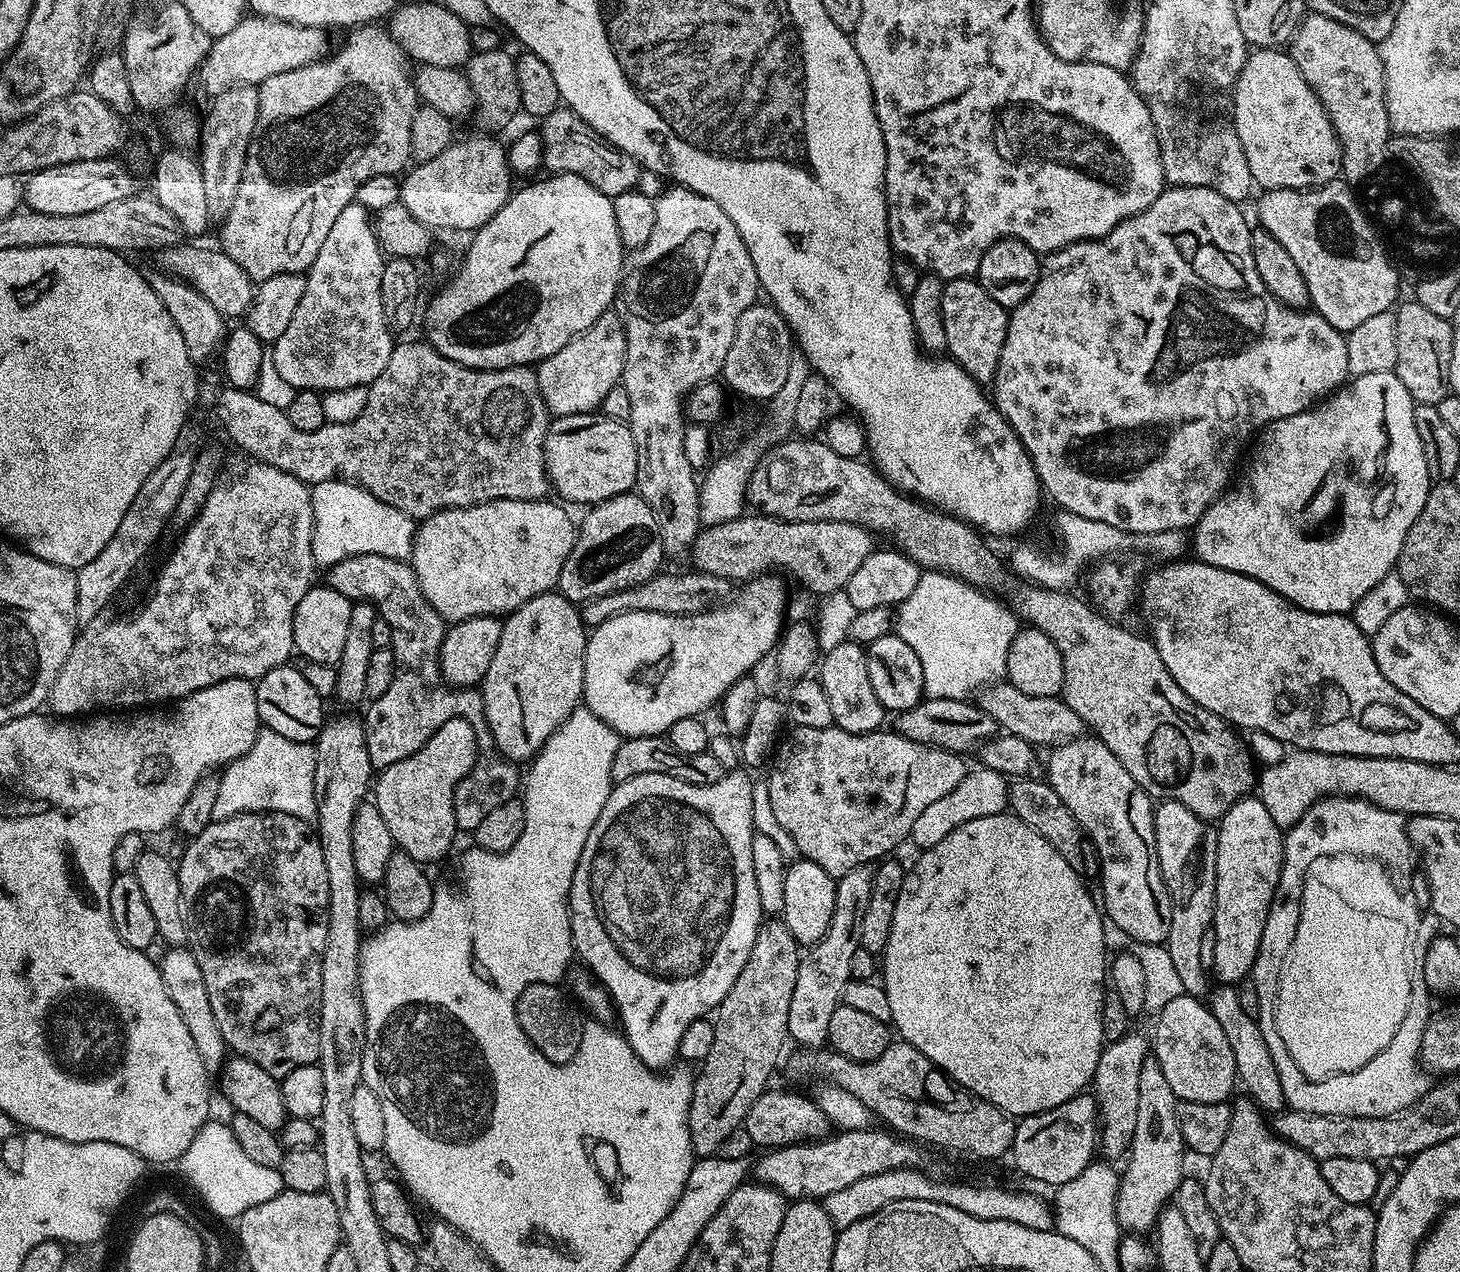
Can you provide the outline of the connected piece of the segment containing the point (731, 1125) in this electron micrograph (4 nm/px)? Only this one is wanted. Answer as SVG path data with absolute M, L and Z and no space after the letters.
M772 918L765 921L755 936L754 947L750 952L741 974L735 979L730 992L716 1009L713 1017L714 1043L710 1054L701 1063L693 1079L688 1125L690 1126L693 1153L700 1158L719 1153L726 1136L741 1127L749 1107L763 1093L770 1074L773 1072L784 1042L788 1040L790 999L797 981L800 965L800 946L783 922Z

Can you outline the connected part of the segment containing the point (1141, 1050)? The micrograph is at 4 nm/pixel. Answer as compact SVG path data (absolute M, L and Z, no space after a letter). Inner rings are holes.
M1130 1030L1122 1038L1105 1043L1098 1058L1098 1070L1094 1070L1091 1087L1098 1105L1100 1139L1098 1148L1108 1156L1123 1157L1129 1151L1137 1125L1138 1081L1142 1064L1150 1055L1150 1040L1136 1030Z

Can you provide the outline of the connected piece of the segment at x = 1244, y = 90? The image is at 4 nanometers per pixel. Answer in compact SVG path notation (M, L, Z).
M1249 51L1231 96L1230 123L1242 142L1242 154L1250 162L1257 189L1322 188L1341 175L1342 150L1330 118L1287 51Z

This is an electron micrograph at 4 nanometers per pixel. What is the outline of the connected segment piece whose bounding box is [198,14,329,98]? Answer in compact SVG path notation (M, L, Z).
M245 15L234 30L211 41L198 69L198 81L212 98L227 88L259 86L266 78L274 78L274 74L282 74L321 59L329 51L328 36L329 33L323 28L298 26L272 20L269 16Z

